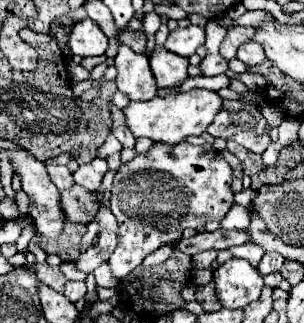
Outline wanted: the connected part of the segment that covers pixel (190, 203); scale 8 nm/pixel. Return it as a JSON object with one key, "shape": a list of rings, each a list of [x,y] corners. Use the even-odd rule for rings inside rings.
{"shape":[[[186,141],[176,145],[154,143],[146,153],[138,153],[130,163],[122,163],[114,175],[112,183],[112,197],[110,197],[110,211],[116,215],[118,221],[118,245],[116,251],[110,255],[108,265],[112,267],[114,277],[124,279],[130,275],[146,255],[154,253],[166,243],[172,243],[182,237],[184,229],[202,229],[208,221],[222,221],[224,215],[234,205],[234,193],[230,189],[232,183],[232,169],[220,157],[220,153],[212,145],[190,145]]]}

